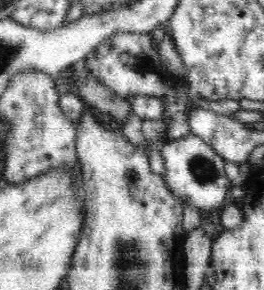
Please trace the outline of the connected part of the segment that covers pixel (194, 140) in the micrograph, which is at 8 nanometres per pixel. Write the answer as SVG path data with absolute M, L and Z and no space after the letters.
M188 134L177 140L169 140L160 149L165 161L165 182L171 193L180 200L189 200L189 203L200 210L201 215L217 215L222 212L222 206L228 197L230 179L224 171L224 164L227 163L213 146L208 145L199 135Z

